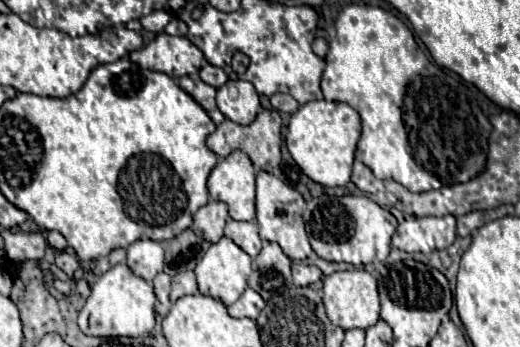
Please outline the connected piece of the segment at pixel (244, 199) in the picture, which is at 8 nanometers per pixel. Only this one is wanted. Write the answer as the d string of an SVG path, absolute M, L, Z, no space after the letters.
M234 151L212 169L208 191L214 201L228 205L230 217L236 221L256 219L256 169L246 153Z

